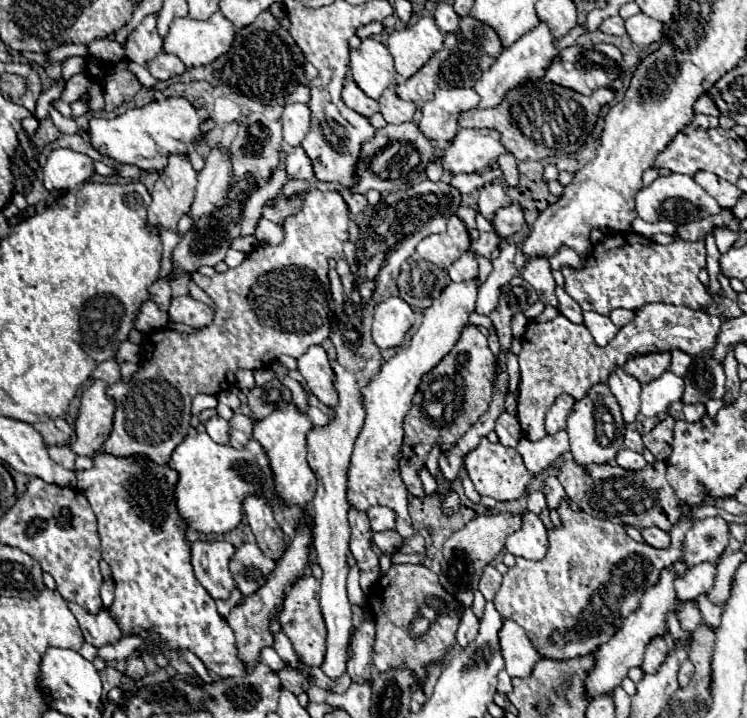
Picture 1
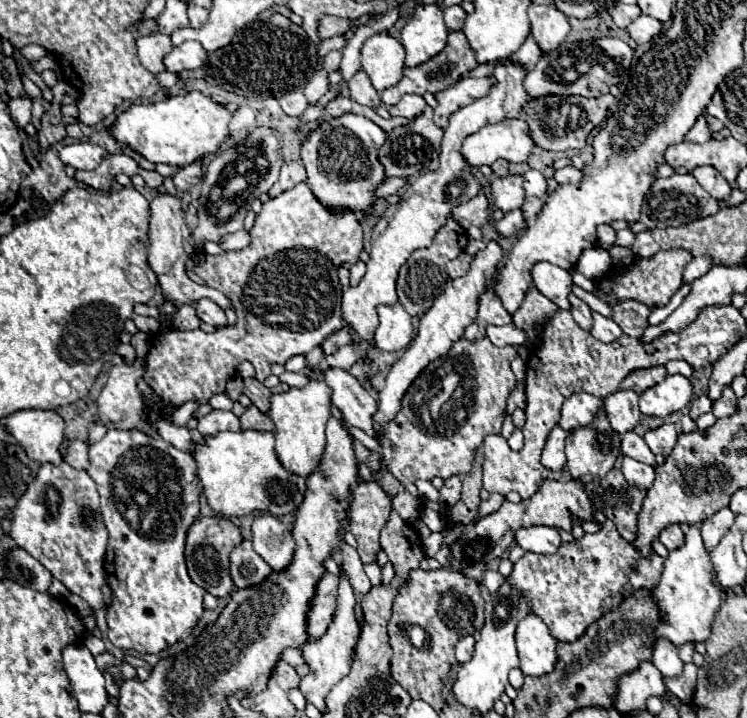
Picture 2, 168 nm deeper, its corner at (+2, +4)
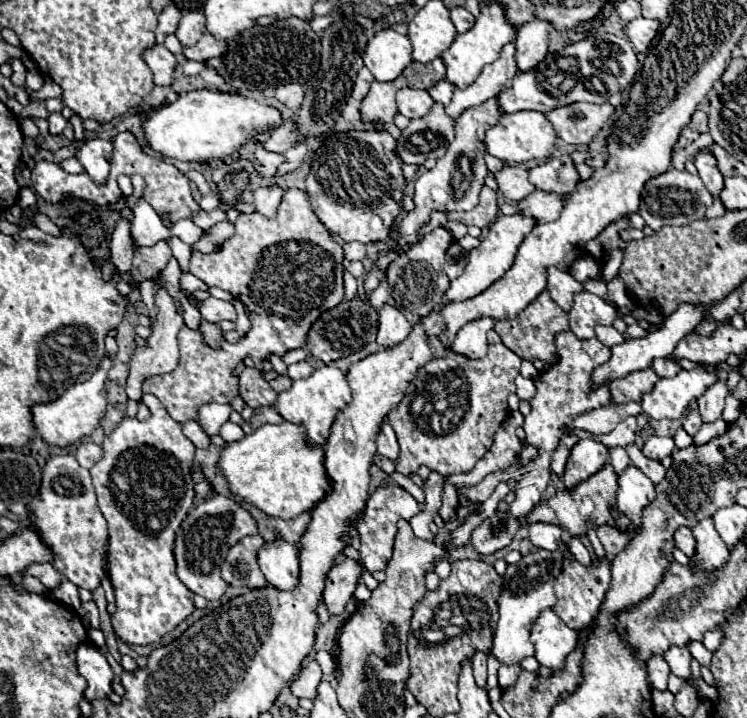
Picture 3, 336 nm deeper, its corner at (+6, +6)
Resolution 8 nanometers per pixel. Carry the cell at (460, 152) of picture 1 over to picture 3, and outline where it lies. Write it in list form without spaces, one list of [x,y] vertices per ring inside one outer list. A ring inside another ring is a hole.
[[[522,110],[522,112],[514,112],[514,114],[504,114],[500,118],[500,122],[490,128],[486,132],[486,150],[488,154],[500,158],[502,162],[508,164],[522,164],[528,160],[544,160],[550,158],[556,152],[556,140],[558,140],[558,132],[554,130],[552,122],[546,118],[544,112],[536,112],[536,110]]]

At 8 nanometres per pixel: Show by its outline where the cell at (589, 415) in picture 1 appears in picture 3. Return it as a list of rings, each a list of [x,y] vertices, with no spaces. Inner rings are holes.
[[[580,440],[580,444],[572,448],[572,454],[566,464],[566,472],[562,476],[566,490],[572,490],[580,482],[602,470],[606,460],[608,460],[606,446],[596,444],[592,440]]]

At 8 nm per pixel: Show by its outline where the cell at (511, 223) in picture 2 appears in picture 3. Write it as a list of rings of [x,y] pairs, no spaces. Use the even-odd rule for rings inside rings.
[[[536,190],[534,194],[530,194],[528,198],[524,198],[518,208],[524,214],[530,214],[532,218],[538,218],[540,222],[552,222],[558,220],[562,206],[564,206],[564,196],[554,194],[554,192],[544,192],[544,190]]]

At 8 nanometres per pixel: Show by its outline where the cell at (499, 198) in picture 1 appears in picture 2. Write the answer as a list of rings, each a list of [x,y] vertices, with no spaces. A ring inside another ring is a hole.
[[[504,176],[490,182],[492,204],[504,214],[522,206],[522,176]]]

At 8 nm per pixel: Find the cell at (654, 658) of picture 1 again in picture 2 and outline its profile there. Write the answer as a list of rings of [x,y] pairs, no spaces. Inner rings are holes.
[[[662,640],[652,648],[652,664],[662,672],[662,676],[680,676],[684,666],[678,658],[678,648],[674,644],[662,644]]]

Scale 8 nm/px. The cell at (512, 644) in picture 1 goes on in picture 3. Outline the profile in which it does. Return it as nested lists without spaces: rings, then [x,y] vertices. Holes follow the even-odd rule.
[[[544,610],[540,618],[534,622],[534,630],[530,640],[534,642],[534,658],[544,668],[556,670],[564,666],[568,654],[572,654],[578,646],[578,630],[568,628],[566,622],[554,610]]]

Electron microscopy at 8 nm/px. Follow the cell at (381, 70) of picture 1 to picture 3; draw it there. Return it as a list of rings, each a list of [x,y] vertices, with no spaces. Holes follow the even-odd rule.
[[[392,28],[376,32],[364,50],[364,64],[378,82],[396,80],[412,62],[412,42]]]

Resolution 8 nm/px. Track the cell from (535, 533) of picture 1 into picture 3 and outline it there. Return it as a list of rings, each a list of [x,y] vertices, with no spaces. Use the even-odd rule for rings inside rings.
[[[534,522],[528,528],[528,540],[536,546],[536,548],[544,548],[544,550],[558,550],[558,546],[562,544],[562,534],[564,530],[556,524],[546,524],[546,522]]]

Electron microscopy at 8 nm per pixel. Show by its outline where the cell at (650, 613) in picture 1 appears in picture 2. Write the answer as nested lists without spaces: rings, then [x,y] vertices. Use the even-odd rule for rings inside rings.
[[[698,526],[686,530],[686,540],[680,548],[672,550],[664,562],[664,570],[658,586],[652,590],[652,602],[656,604],[660,618],[652,628],[652,640],[668,640],[674,646],[698,640],[704,642],[710,636],[710,620],[720,608],[722,590],[718,584],[710,584],[710,558],[702,548]]]

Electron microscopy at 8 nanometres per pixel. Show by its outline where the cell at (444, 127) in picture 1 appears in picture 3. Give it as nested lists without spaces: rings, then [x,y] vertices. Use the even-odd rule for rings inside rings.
[[[510,42],[502,48],[502,54],[498,56],[498,60],[484,66],[482,74],[474,84],[470,84],[466,90],[454,90],[452,102],[446,106],[446,114],[450,114],[452,118],[458,118],[464,110],[480,106],[482,102],[508,90],[512,86],[514,74],[516,74],[514,44]]]

